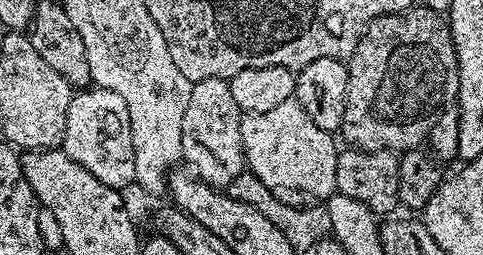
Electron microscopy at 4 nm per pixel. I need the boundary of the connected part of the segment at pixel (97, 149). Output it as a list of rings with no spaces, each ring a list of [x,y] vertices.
[[[83,88],[72,93],[69,116],[65,116],[65,136],[61,147],[85,172],[93,172],[101,184],[122,191],[135,181],[133,136],[129,124],[129,108],[117,92],[102,88]]]

